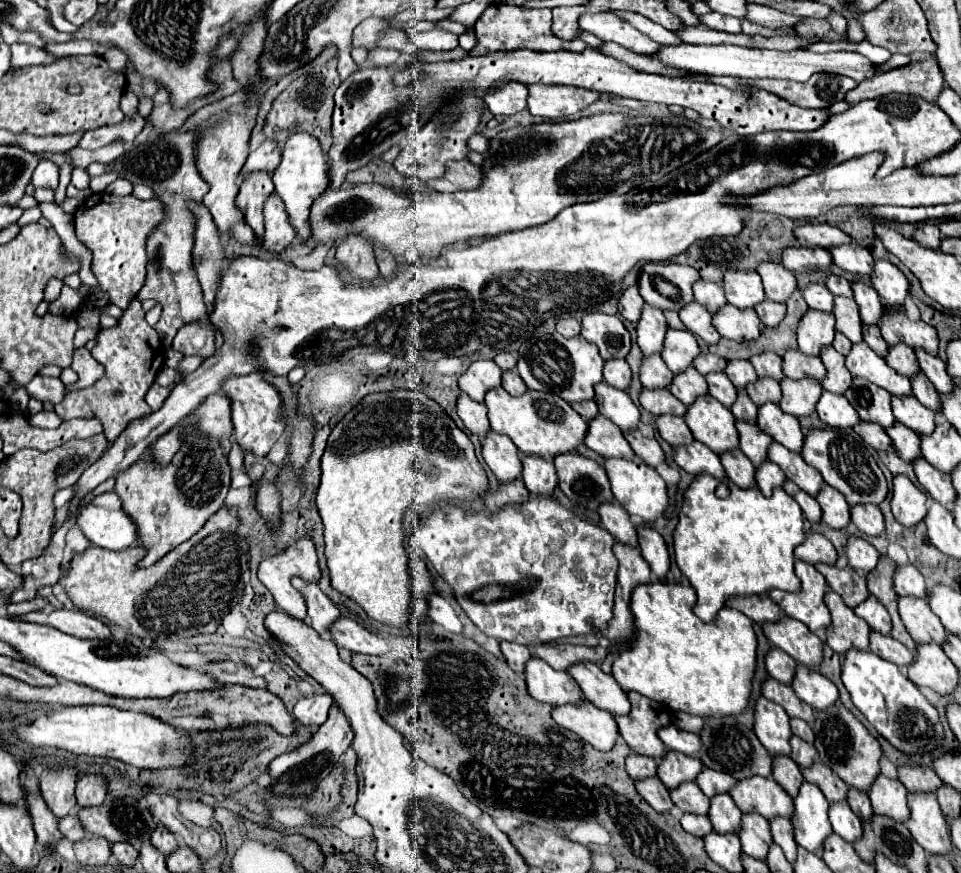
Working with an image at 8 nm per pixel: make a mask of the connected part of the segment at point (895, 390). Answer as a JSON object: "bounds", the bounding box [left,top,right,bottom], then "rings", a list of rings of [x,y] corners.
{"bounds":[846,341,910,395],"rings":[[[864,341],[854,343],[848,357],[846,357],[846,367],[854,377],[866,377],[870,383],[886,389],[890,395],[910,395],[910,379],[896,373],[888,363],[876,355]]]}

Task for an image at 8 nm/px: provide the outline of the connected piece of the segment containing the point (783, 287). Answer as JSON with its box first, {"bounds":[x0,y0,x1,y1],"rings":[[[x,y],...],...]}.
{"bounds":[756,263,796,301],"rings":[[[760,263],[756,267],[756,273],[762,277],[766,297],[772,301],[786,301],[792,291],[796,291],[796,279],[794,273],[784,269],[784,265],[778,263]]]}

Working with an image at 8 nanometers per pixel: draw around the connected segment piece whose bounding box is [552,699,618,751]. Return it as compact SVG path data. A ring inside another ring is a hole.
M580 701L580 705L558 705L552 709L552 719L568 729L578 733L598 751L608 751L614 747L618 737L618 727L614 715L608 711L596 709L590 701Z

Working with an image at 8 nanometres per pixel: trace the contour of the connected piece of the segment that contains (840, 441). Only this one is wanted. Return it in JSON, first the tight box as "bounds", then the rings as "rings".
{"bounds":[802,427,888,505],"rings":[[[828,427],[810,429],[804,437],[802,457],[808,465],[816,467],[824,477],[824,481],[830,487],[838,489],[850,505],[858,503],[880,505],[886,499],[888,487],[876,459],[866,447],[868,445],[858,437],[858,433],[854,433],[854,429],[828,429]]]}

